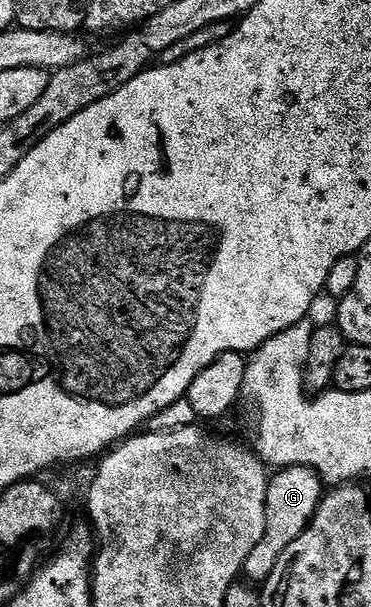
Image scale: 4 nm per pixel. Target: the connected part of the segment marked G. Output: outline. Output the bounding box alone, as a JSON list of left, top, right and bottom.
[244,467,324,581]

